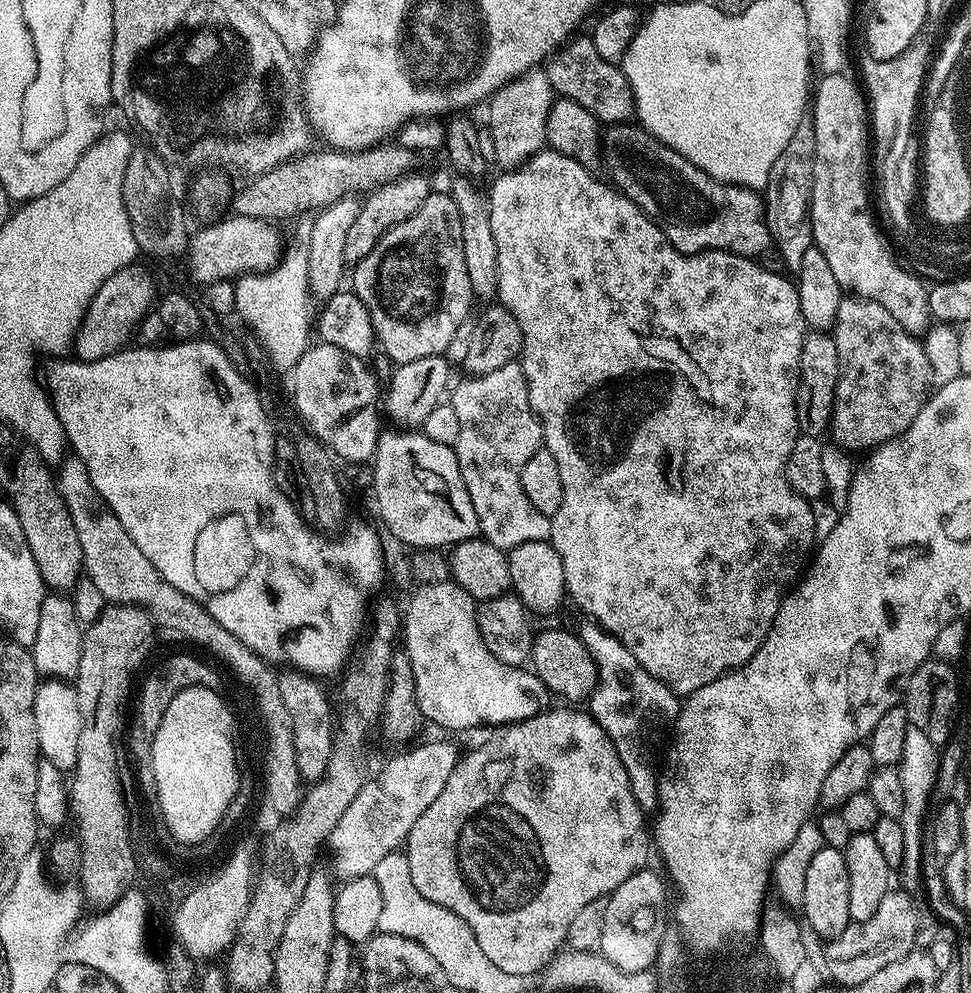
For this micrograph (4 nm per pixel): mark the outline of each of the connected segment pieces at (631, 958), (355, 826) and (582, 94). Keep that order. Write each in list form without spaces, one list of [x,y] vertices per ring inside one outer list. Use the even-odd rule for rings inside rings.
[[[648,871],[635,872],[606,897],[606,919],[602,921],[598,952],[623,972],[646,972],[655,965],[666,931],[664,919],[670,916],[670,900],[668,904],[668,892],[664,889],[665,877],[659,871]]]
[[[448,740],[419,744],[392,757],[374,779],[367,779],[329,833],[328,847],[334,856],[332,872],[337,879],[340,877],[345,882],[375,873],[378,863],[407,841],[414,823],[446,786],[459,760],[460,750]]]
[[[577,34],[568,43],[561,46],[546,61],[546,71],[553,93],[565,100],[578,102],[594,114],[601,125],[611,126],[631,121],[636,115],[636,104],[632,100],[632,91],[628,79],[624,77],[623,67],[606,62],[598,54],[591,35]]]

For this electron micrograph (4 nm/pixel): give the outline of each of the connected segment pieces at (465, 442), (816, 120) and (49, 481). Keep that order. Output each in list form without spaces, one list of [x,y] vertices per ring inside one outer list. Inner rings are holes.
[[[519,363],[498,366],[498,370],[490,370],[490,374],[468,376],[453,392],[451,389],[450,400],[451,396],[452,416],[456,419],[456,457],[462,482],[466,482],[466,490],[470,490],[470,502],[474,502],[474,514],[478,514],[480,536],[503,550],[522,546],[522,542],[551,541],[551,519],[534,510],[530,498],[526,498],[526,490],[522,490],[522,466],[526,466],[530,457],[543,445],[544,428],[530,406],[528,383]]]
[[[843,72],[821,75],[810,96],[810,123],[814,130],[812,243],[822,250],[841,290],[878,302],[878,306],[898,318],[898,326],[920,338],[930,327],[928,288],[918,277],[900,268],[868,209],[868,180],[864,171],[870,168],[870,124],[866,119],[865,93],[849,76]]]
[[[28,446],[25,449],[25,452],[17,454],[16,460],[14,456],[14,463],[10,468],[12,509],[18,514],[22,534],[26,534],[30,554],[34,554],[34,562],[42,574],[45,585],[52,590],[75,589],[82,576],[84,558],[78,534],[75,533],[74,524],[71,522],[70,511],[59,492],[53,469],[35,447]]]

